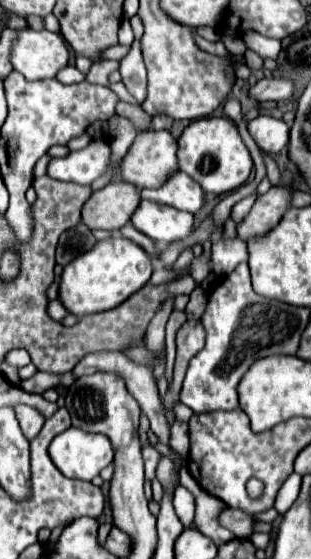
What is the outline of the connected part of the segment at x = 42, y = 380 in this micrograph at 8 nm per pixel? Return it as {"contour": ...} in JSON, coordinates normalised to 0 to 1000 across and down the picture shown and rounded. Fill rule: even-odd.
{"contour":[[[119,665],[100,676],[68,680],[68,694],[80,701],[100,701],[100,705],[138,705],[145,698],[158,698],[158,694],[170,694],[183,687],[228,691],[235,683],[241,683],[241,673],[228,665],[215,665],[203,673],[177,673],[177,669],[151,669],[151,665]]]}

